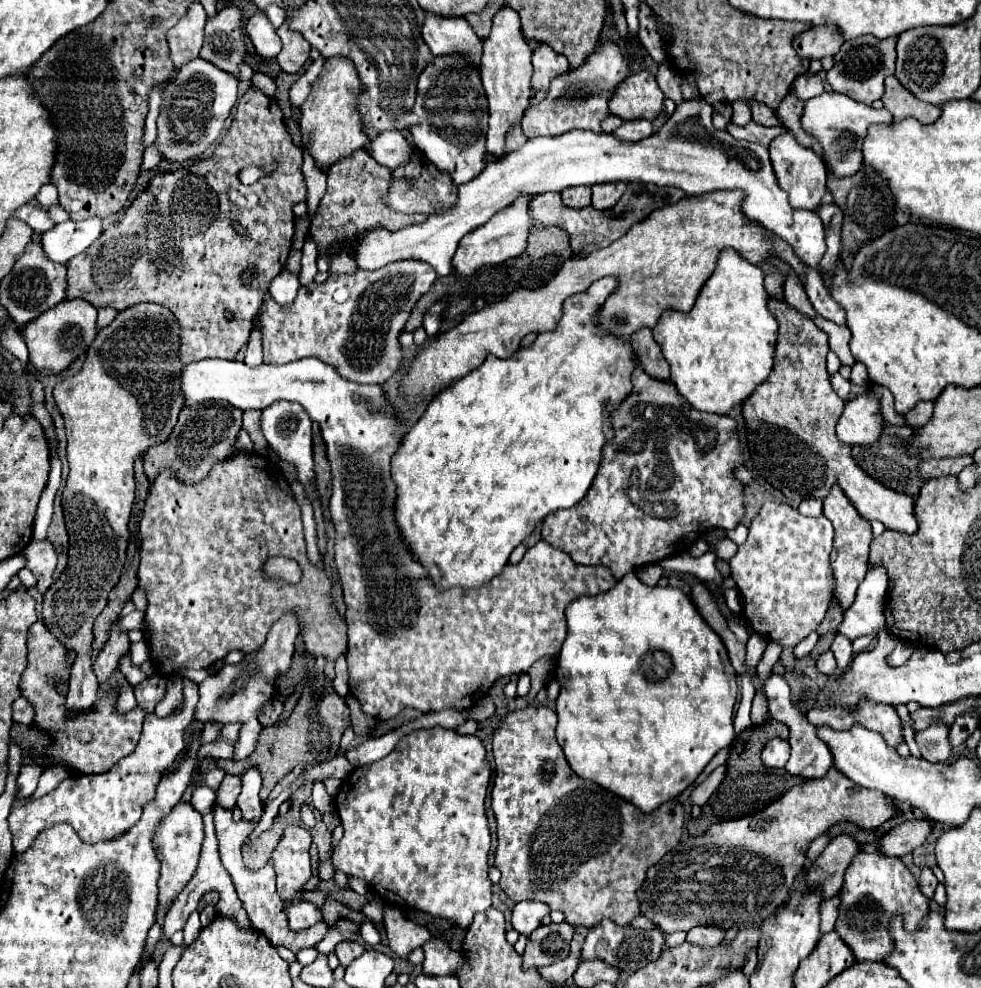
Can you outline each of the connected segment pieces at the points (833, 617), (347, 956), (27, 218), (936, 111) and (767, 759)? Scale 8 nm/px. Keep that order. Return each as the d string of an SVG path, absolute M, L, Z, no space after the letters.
M832 604L830 608L828 608L828 612L826 612L826 618L824 618L824 622L816 628L816 632L822 636L822 634L838 634L838 626L842 624L842 620L844 620L844 610L842 610L842 606L840 604Z
M340 942L338 946L336 946L336 956L338 956L338 960L340 960L340 964L342 966L348 966L352 960L356 960L362 952L364 952L366 948L364 948L364 944L360 944L360 942Z
M24 204L14 212L16 218L20 218L22 222L26 222L36 234L44 234L46 230L50 230L54 226L54 222L48 218L46 210L42 206L34 206L34 204Z
M896 76L886 78L886 92L882 96L884 108L894 116L894 122L900 122L904 118L916 118L922 124L932 124L942 114L940 106L926 104L922 100L916 100L898 80Z
M782 738L770 740L762 750L762 762L768 768L784 768L788 758L790 758L790 744L788 740Z

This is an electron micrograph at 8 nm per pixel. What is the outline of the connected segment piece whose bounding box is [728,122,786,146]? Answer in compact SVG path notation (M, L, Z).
M750 122L748 126L740 128L736 124L732 124L728 128L728 132L736 138L742 138L742 140L750 140L750 142L756 142L756 144L762 144L762 146L768 146L774 138L786 134L784 126L762 126L762 124L756 124L756 122Z

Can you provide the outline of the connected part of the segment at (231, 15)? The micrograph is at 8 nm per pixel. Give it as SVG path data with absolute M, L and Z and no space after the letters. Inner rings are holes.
M230 6L220 10L214 18L208 18L200 56L238 76L238 64L244 60L244 54L246 44L242 38L242 12Z

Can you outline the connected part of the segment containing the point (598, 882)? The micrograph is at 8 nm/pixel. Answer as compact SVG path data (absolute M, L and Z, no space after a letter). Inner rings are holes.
M526 706L522 710L516 710L508 716L502 718L500 728L494 732L494 740L492 740L492 748L494 748L494 760L496 760L496 778L494 778L494 788L492 788L492 810L498 822L498 848L496 848L496 858L494 858L494 866L502 872L500 878L500 888L508 894L508 898L512 898L514 902L522 902L522 900L536 900L536 902L544 902L550 906L550 910L560 910L566 914L566 922L572 924L574 928L584 926L584 928L592 928L598 922L602 922L604 918L610 918L612 922L620 924L620 926L628 926L632 918L640 916L640 902L636 900L636 888L640 888L646 870L660 862L660 858L664 854L668 854L682 836L682 826L684 826L684 808L676 802L670 800L666 804L662 804L660 808L656 808L652 814L642 814L634 804L626 802L624 798L604 790L602 786L582 780L568 764L562 748L556 742L554 736L556 730L556 712L548 706Z

